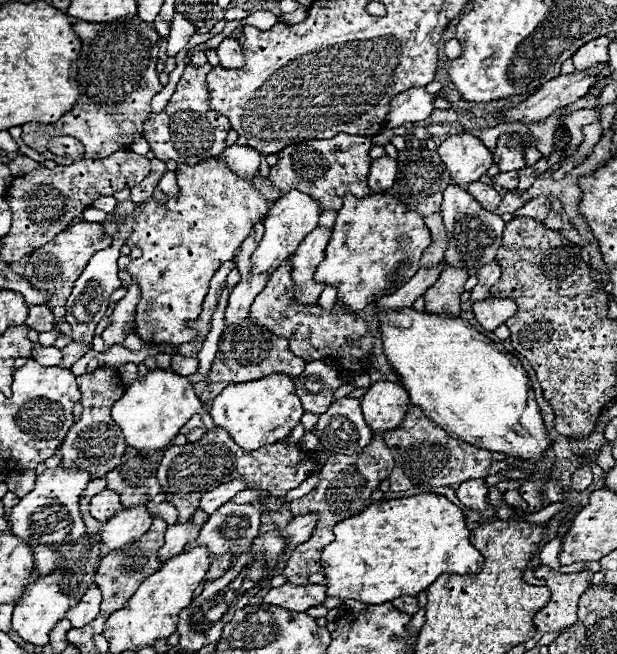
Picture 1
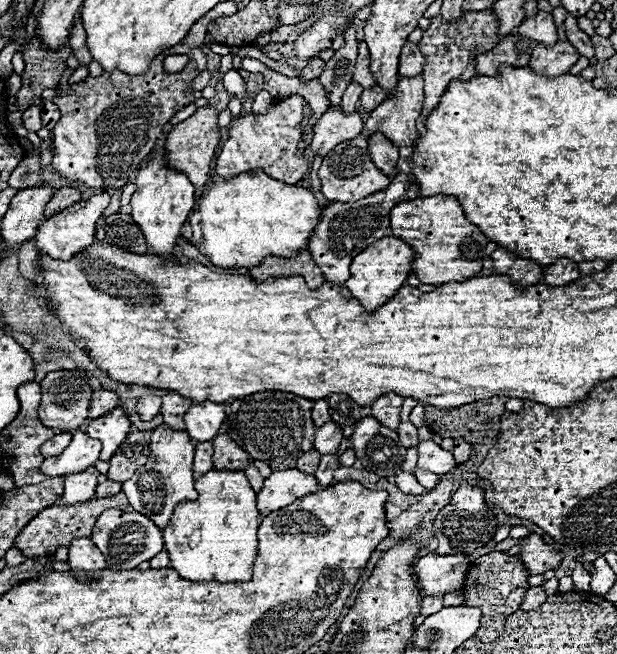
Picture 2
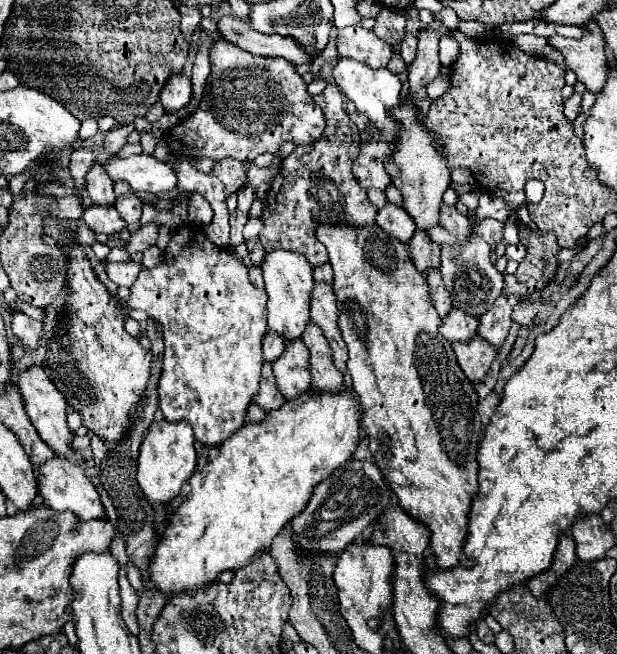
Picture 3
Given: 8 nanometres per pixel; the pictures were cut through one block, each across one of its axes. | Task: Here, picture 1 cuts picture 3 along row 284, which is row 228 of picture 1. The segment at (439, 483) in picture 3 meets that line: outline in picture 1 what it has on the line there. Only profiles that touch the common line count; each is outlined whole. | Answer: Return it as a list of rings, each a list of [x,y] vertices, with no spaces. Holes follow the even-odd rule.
[[[370,192],[364,198],[354,198],[352,194],[344,198],[344,206],[338,210],[336,224],[332,228],[332,238],[328,242],[324,260],[318,264],[314,280],[322,284],[332,284],[338,288],[338,300],[352,308],[354,312],[366,308],[370,302],[380,296],[392,294],[400,286],[404,286],[420,268],[420,258],[424,250],[430,246],[430,230],[424,224],[422,214],[416,210],[408,210],[398,198],[386,192]]]

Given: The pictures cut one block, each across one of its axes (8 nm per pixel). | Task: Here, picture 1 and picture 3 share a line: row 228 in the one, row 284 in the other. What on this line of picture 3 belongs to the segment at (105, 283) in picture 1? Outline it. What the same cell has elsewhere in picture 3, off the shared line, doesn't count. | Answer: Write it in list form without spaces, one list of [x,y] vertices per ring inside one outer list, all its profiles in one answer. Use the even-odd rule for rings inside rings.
[[[120,262],[120,264],[106,264],[106,272],[112,282],[118,286],[132,286],[134,280],[138,278],[138,272],[142,270],[140,264],[136,262]]]

